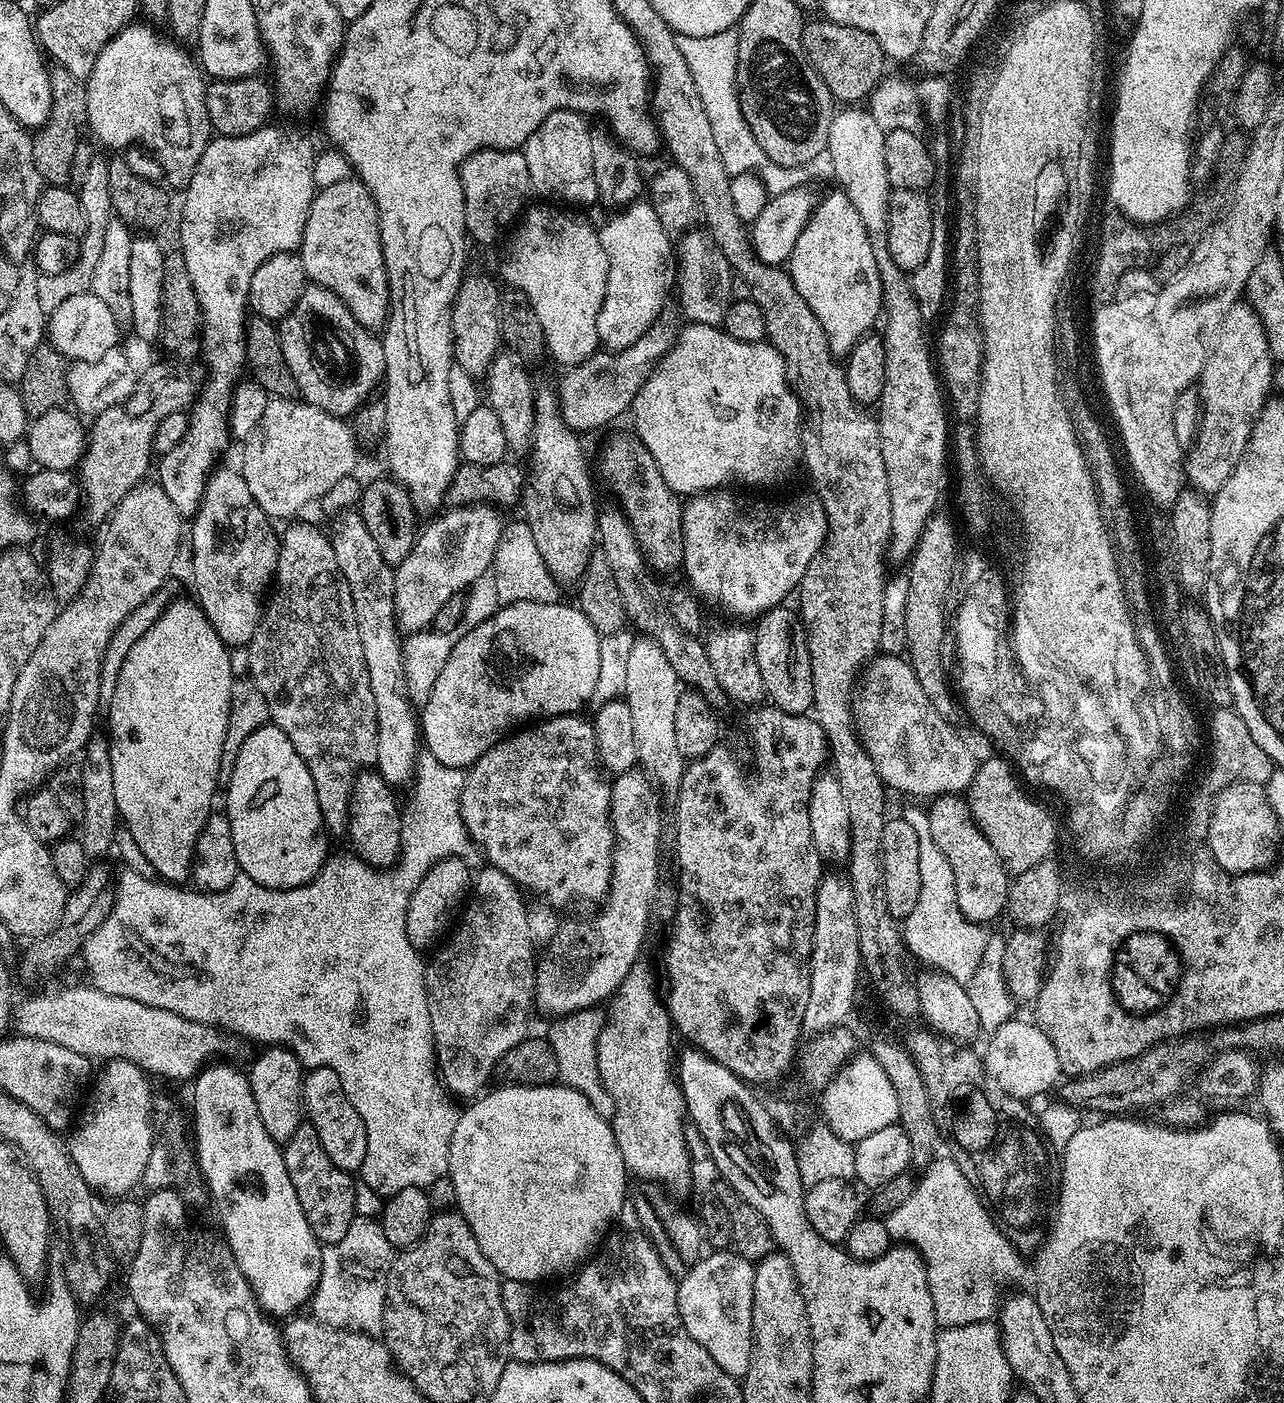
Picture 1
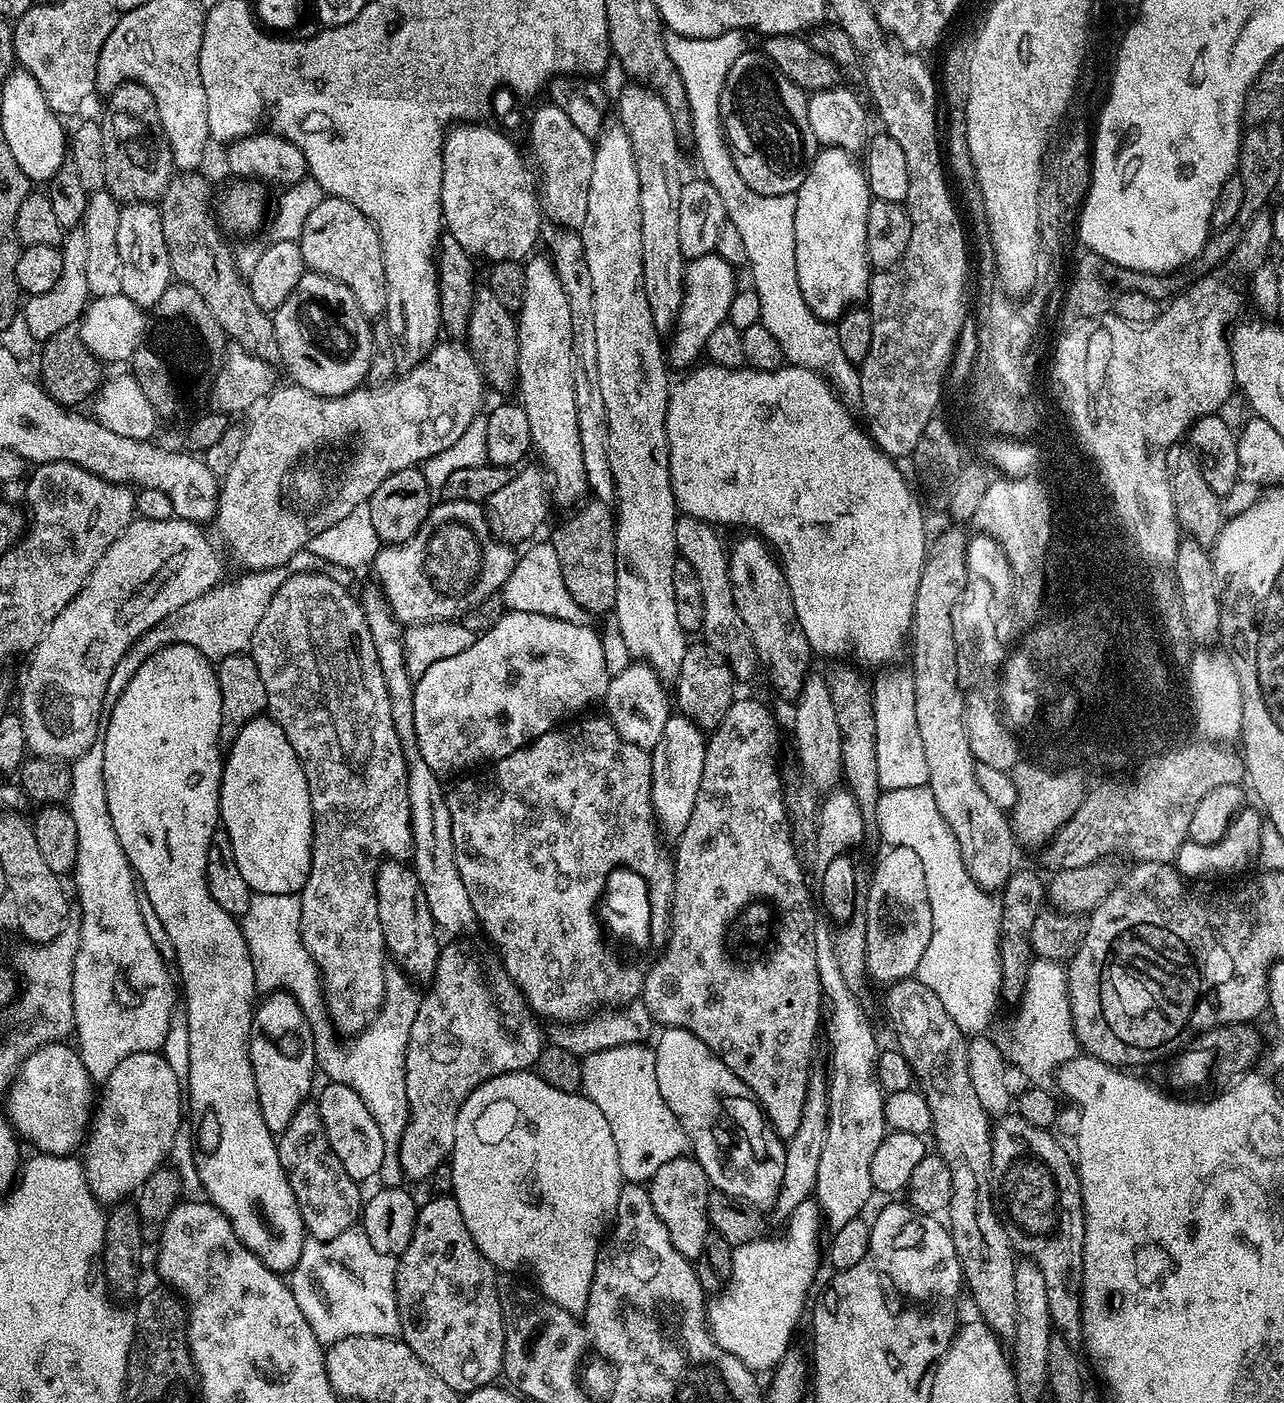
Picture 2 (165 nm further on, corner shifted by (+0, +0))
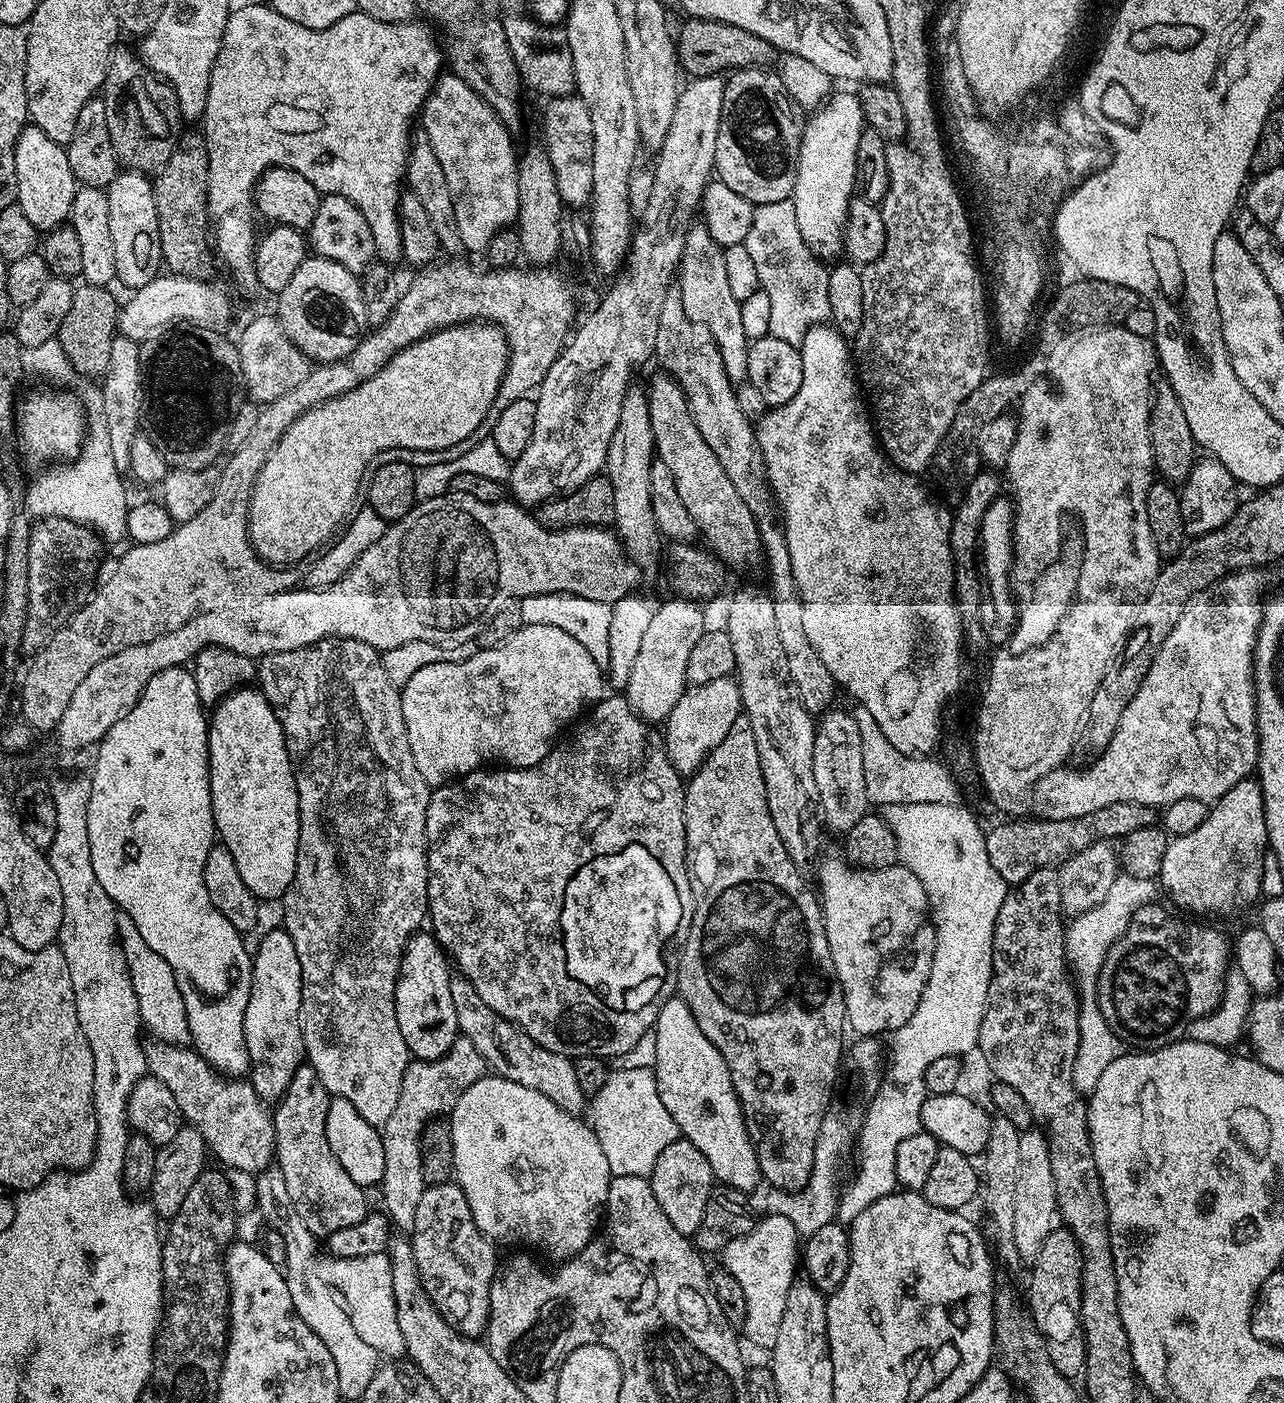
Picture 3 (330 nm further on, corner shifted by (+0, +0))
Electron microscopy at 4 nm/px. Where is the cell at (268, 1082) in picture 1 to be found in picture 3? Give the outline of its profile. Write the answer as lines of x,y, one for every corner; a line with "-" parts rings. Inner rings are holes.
276,926
261,938
260,949
255,949
252,957
252,985
244,1015
250,1082
265,1102
279,1102
284,1097
294,1070
306,1060
300,1021
303,985
302,962
298,962
294,938
283,927

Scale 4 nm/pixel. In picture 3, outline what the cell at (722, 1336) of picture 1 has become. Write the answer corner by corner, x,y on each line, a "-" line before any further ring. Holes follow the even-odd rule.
765,1215
763,1219
753,1223
750,1234
725,1246
722,1268
738,1280
746,1296
743,1339
748,1339
756,1348
771,1350
774,1342
778,1342
778,1326
782,1326
786,1294
790,1294
792,1281
798,1276
798,1235
794,1223
787,1218

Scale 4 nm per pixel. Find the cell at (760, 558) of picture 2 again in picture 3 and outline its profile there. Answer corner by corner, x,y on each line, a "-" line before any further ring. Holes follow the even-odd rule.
659,375
646,387
650,426
656,443
655,455
666,462
674,478
678,498
682,498
690,518
694,518
697,533
702,540
704,536
703,543
719,558
721,564
729,569
761,567
760,531
754,514
750,514
750,506
742,502
742,494
734,490
730,474
722,470
722,462
714,458
714,450
706,446
698,426
694,426
694,418
690,414
682,386
678,386
673,376

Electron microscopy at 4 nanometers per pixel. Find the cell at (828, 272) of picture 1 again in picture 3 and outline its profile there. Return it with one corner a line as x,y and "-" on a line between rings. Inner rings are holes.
839,92
829,96
809,115
812,117
804,124
800,153
796,163
796,181
790,197
794,214
798,218
798,231
802,234
802,242
806,242
813,256
824,262
835,261
844,250
844,227
848,217
848,207
854,199
856,190
858,138
866,127
859,95
852,93
851,96
848,92

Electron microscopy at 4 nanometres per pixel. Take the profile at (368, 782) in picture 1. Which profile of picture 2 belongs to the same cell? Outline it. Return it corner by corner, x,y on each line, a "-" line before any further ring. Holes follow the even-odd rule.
384,862
377,867
376,905
384,947
394,959
395,967
413,981
431,981
440,957
441,941
436,941
438,929
430,914
430,906
420,892
420,883
411,867
400,862

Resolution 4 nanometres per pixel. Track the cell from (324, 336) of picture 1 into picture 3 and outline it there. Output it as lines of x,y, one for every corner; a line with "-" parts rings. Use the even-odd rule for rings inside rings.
309,254
277,300
274,315
282,330
316,364
345,360
360,345
369,327
360,276
324,256

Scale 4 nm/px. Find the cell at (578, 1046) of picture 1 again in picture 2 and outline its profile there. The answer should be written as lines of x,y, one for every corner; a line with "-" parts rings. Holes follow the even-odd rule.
647,1043
604,1048
583,1057
580,1061
580,1086
583,1095
587,1096
590,1102
594,1102
598,1110
602,1110
606,1123
610,1126
610,1134
614,1134
614,1146
618,1146
618,1162
625,1181
647,1182
654,1174
658,1174
658,1166
664,1166
666,1162
689,1151
687,1134
682,1130
678,1118
674,1118
674,1110
666,1106
662,1090
658,1090
656,1053

